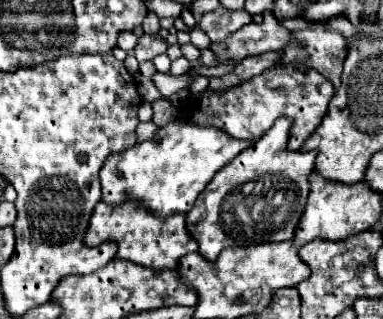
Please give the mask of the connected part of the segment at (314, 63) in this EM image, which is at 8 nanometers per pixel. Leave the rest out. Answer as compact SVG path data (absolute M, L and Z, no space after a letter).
M328 19L312 21L310 27L292 33L292 39L284 45L280 63L302 63L340 87L342 65L346 59L346 37L328 27Z

